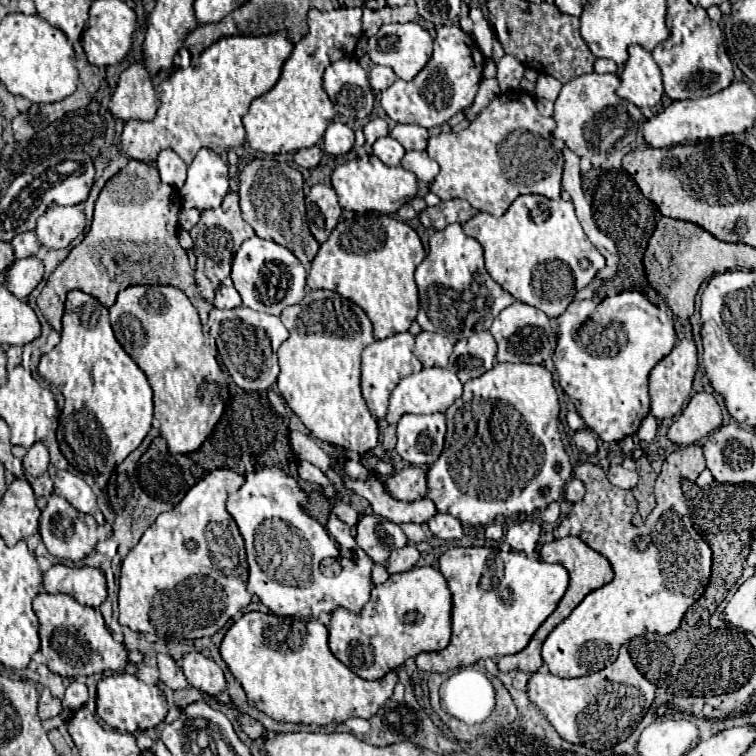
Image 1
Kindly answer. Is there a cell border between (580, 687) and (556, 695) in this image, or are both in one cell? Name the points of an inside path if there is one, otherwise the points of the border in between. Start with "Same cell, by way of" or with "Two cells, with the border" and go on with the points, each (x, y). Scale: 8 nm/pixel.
Same cell, by way of (568, 689)

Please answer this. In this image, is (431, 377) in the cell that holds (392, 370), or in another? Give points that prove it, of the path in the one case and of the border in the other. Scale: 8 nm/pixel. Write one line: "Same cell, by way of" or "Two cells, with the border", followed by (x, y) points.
Two cells, with the border (386, 419), (392, 391), (395, 390), (397, 384), (403, 378), (410, 376), (415, 370), (420, 370), (422, 367)

